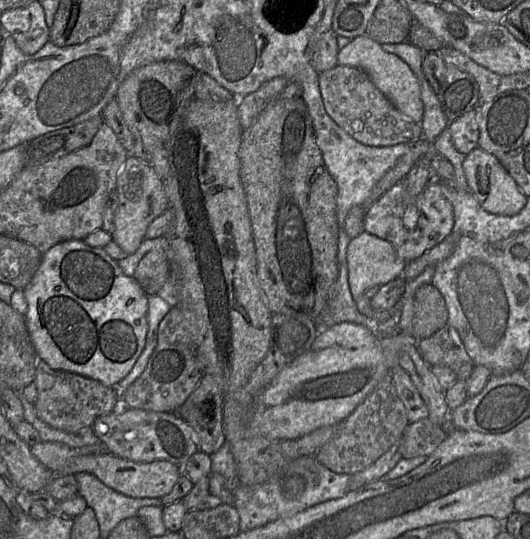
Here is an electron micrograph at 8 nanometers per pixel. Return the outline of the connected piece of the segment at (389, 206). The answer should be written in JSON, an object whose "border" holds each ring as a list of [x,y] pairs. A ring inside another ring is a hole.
{"border":[[[437,180],[430,181],[416,199],[409,195],[401,181],[370,205],[364,216],[364,230],[390,242],[396,249],[399,258],[405,263],[419,258],[426,251],[440,244],[452,233],[453,226],[454,212],[452,204],[444,196],[441,182]],[[413,203],[418,208],[419,217],[416,227],[409,230],[404,226],[403,216],[408,204]]]}

